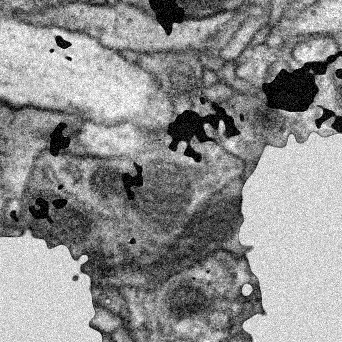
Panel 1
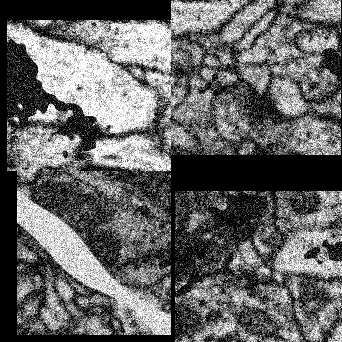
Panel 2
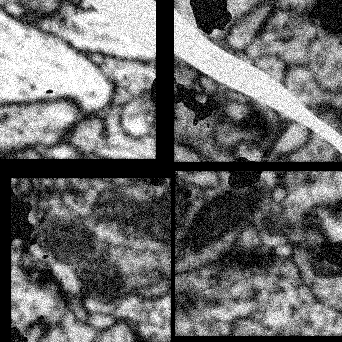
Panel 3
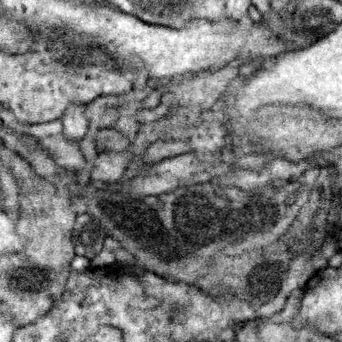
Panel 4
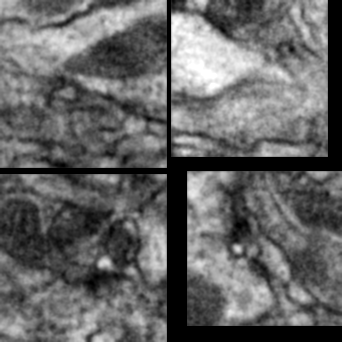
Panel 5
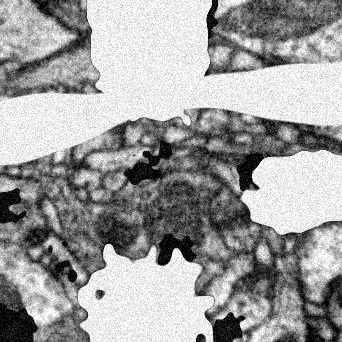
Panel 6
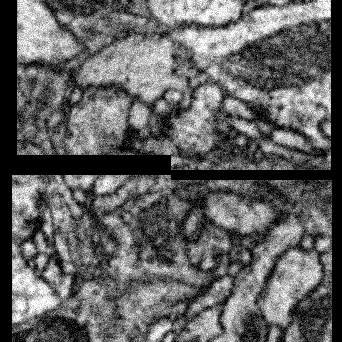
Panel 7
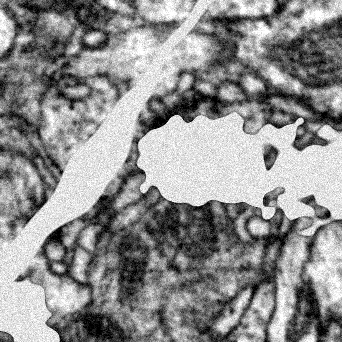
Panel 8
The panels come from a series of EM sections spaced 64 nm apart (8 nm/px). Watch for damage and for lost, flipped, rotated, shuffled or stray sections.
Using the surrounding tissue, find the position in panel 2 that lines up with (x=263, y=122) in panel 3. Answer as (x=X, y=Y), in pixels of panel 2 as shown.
(x=262, y=113)

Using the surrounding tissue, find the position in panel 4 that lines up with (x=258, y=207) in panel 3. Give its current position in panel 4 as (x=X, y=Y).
(x=103, y=216)

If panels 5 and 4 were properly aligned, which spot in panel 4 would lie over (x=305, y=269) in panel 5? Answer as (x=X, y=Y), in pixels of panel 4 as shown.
(x=267, y=282)

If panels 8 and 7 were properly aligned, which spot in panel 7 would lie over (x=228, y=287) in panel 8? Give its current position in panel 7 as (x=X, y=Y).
(x=173, y=303)

